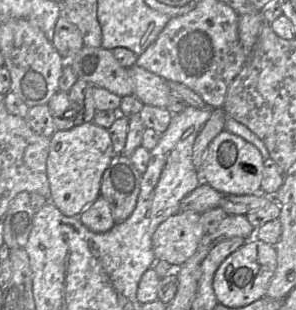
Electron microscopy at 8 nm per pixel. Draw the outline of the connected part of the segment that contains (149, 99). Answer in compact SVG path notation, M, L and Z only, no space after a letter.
M136 64L127 69L132 82L132 95L144 105L167 109L171 94L168 81Z

